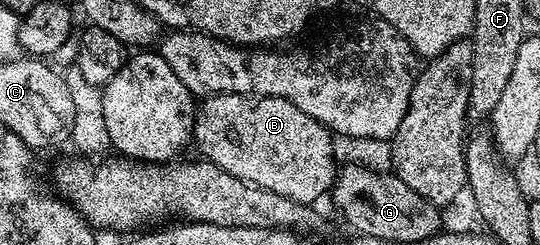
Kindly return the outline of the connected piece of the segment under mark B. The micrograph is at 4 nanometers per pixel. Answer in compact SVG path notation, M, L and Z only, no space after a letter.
M216 93L207 97L197 106L194 115L193 144L203 158L214 162L216 167L236 175L236 179L247 181L250 185L276 191L293 201L314 205L322 196L329 194L334 187L339 166L334 165L334 141L329 129L312 115L304 115L296 103L279 97L256 97L244 93Z

